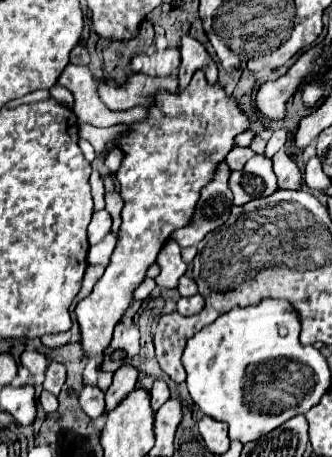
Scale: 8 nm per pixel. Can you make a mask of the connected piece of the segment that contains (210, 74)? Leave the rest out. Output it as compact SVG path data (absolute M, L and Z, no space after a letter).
M185 35L181 39L181 67L179 67L179 89L185 89L197 69L203 69L207 79L211 83L217 81L217 63L211 59L207 49L193 39L191 35Z

